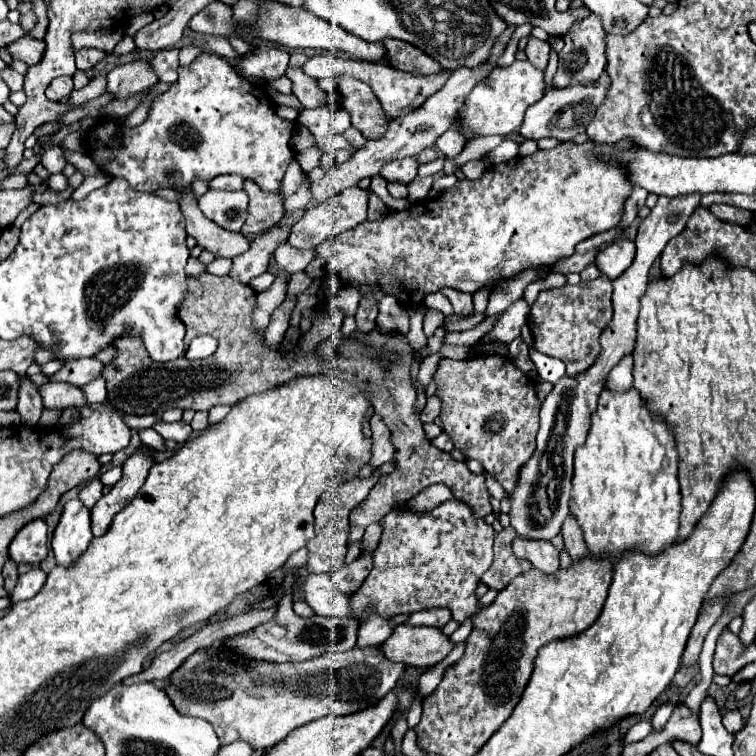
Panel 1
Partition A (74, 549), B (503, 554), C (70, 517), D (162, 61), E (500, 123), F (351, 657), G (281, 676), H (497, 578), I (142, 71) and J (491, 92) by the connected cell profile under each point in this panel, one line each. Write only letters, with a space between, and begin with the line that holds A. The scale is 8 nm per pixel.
A C
B H
D
E J
F G
I

